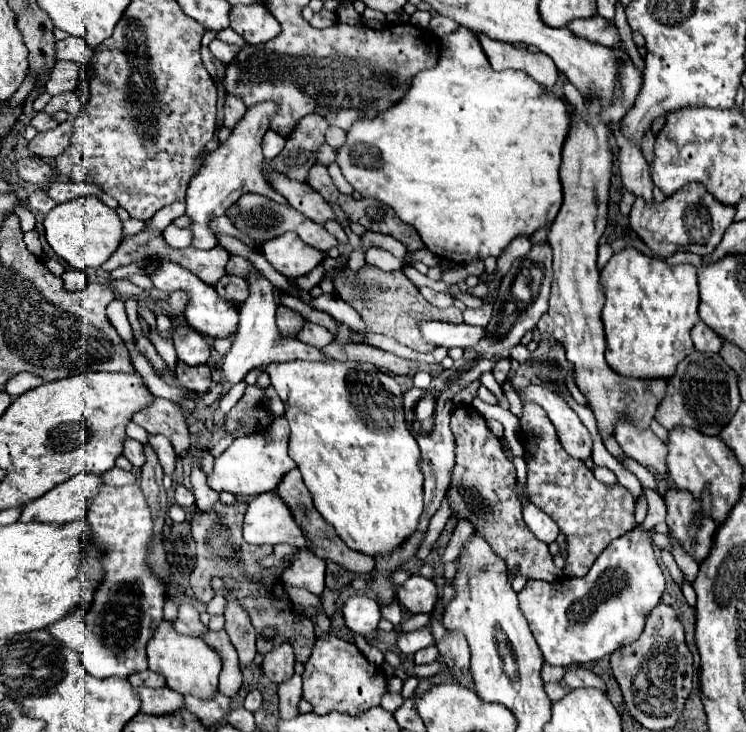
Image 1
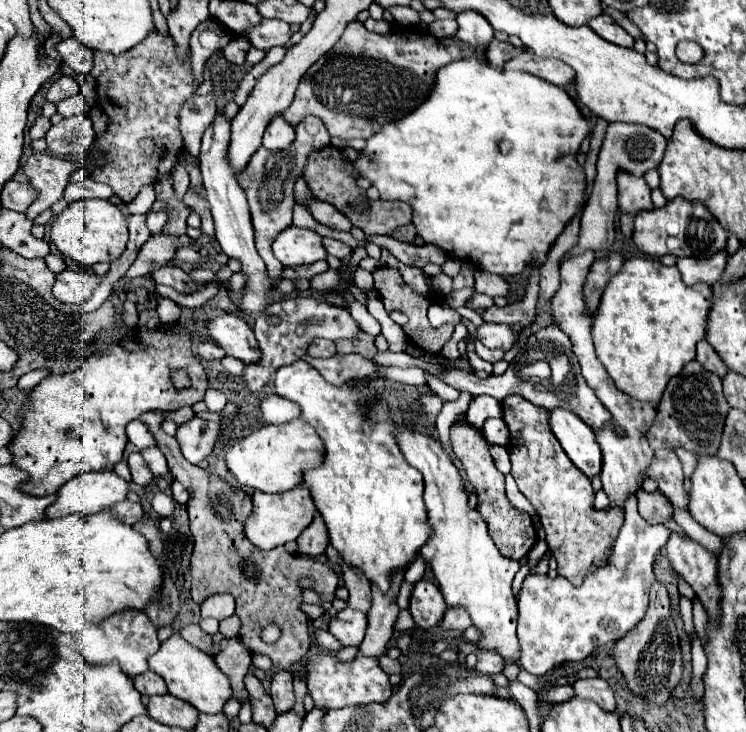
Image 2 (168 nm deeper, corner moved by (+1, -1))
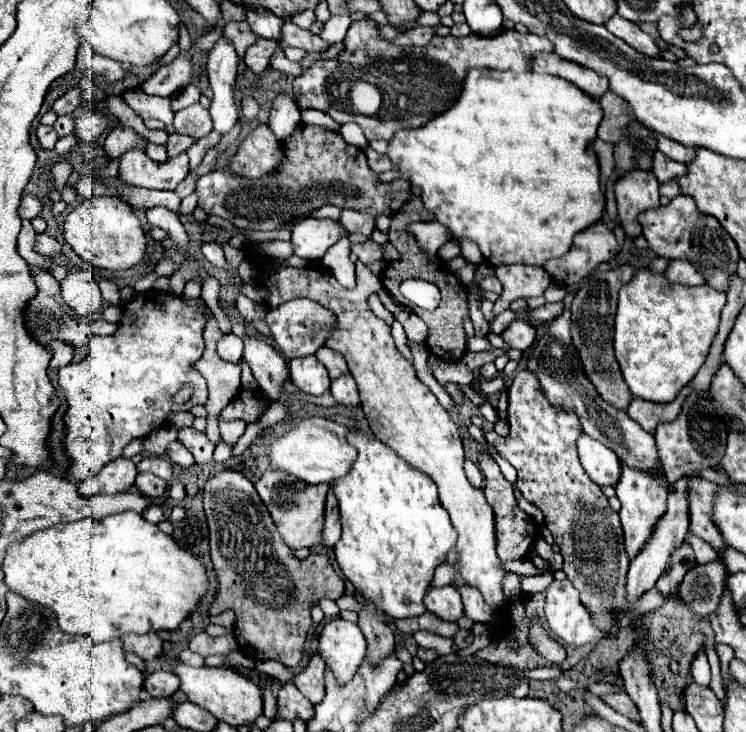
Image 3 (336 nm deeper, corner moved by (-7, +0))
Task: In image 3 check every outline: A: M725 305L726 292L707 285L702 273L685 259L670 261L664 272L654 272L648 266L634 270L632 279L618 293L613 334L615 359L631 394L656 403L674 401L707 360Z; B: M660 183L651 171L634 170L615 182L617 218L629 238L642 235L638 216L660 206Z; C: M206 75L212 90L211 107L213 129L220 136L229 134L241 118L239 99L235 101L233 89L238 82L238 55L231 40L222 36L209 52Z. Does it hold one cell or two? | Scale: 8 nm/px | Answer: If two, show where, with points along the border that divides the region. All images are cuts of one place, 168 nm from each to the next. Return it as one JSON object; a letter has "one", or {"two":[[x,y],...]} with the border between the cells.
{"A":{"two":[[664,272],[665,277],[670,282],[685,285],[705,284]]},"B":"one","C":"one"}

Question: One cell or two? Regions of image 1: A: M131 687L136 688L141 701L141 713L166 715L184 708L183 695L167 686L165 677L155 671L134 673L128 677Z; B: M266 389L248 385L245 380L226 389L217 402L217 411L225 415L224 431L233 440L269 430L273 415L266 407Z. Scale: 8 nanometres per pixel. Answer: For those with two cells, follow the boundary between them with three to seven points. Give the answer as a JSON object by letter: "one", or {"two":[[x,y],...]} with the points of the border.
{"A":{"two":[[166,686],[153,687],[141,685],[136,688]]},"B":{"two":[[247,384],[243,395],[226,415]]}}

